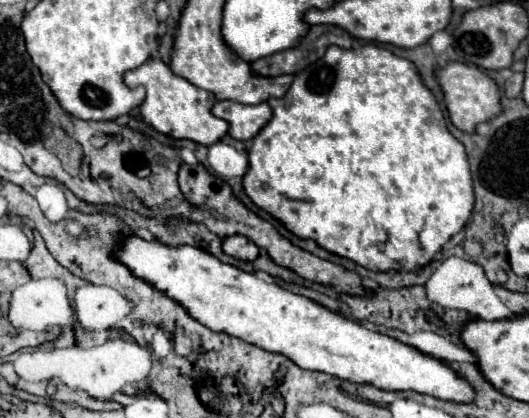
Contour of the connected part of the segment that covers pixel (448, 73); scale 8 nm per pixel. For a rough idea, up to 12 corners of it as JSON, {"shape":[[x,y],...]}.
{"shape":[[478,66],[438,72],[450,120],[474,134],[502,112],[498,84]]}

